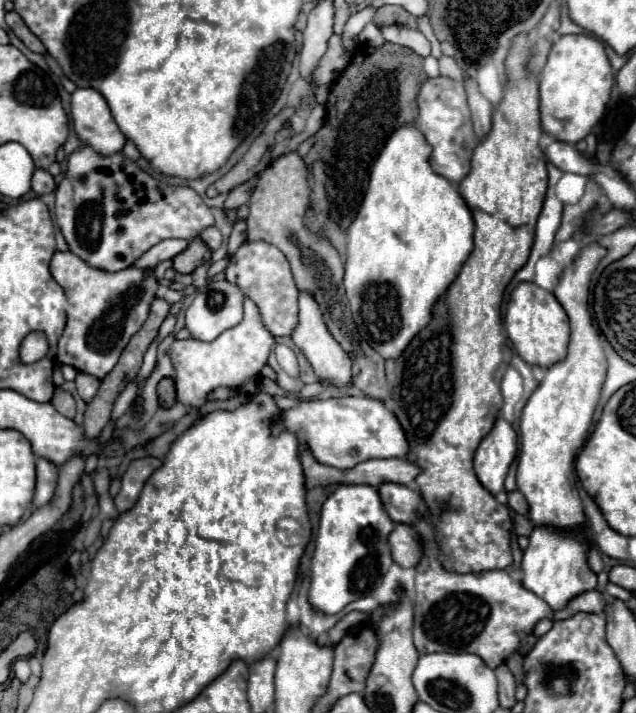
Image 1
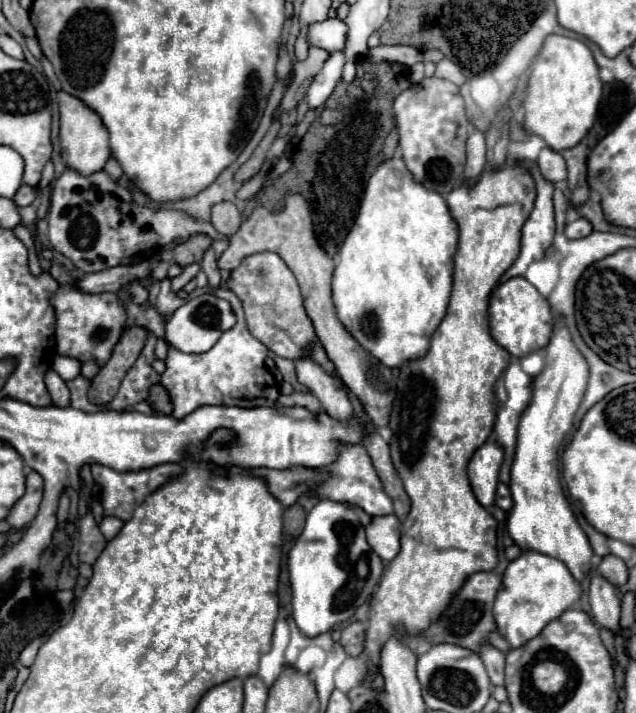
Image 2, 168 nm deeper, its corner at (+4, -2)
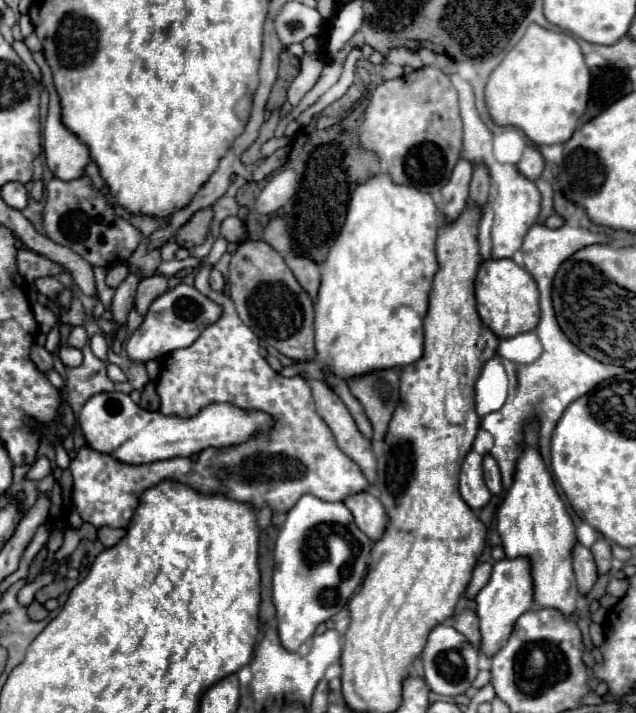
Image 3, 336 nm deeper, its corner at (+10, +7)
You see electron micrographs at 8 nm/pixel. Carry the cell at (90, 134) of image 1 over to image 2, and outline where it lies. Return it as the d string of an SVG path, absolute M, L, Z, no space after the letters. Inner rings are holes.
M66 91L58 93L58 103L60 103L60 139L62 139L64 161L68 163L68 167L74 167L74 171L78 171L80 175L90 175L94 171L100 171L112 155L108 131L100 115L94 109L90 109L82 99Z

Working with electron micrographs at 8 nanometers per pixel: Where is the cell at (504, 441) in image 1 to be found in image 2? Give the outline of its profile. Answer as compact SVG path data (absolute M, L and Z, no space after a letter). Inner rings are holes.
M488 441L480 449L476 449L476 453L468 463L468 477L470 477L472 491L480 501L480 505L484 507L494 505L502 461L504 461L502 445L496 441Z

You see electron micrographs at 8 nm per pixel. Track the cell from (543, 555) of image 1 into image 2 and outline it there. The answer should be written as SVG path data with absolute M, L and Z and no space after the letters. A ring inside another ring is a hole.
M532 549L522 551L518 559L510 561L502 583L504 589L496 595L494 603L494 621L498 625L498 633L510 643L510 647L522 647L534 639L546 623L558 619L582 597L582 585L572 577L562 561Z

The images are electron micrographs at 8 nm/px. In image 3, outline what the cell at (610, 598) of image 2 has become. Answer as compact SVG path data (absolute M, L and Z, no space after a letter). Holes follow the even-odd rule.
M576 542L574 548L572 548L572 566L574 566L578 590L580 590L580 594L586 596L592 590L592 586L594 586L594 582L598 578L596 564L594 564L590 548L586 548L580 542Z

